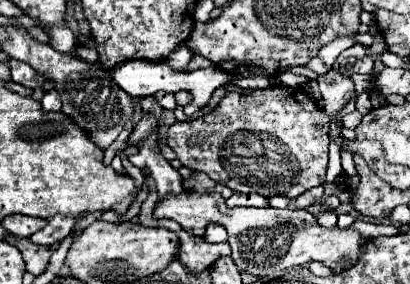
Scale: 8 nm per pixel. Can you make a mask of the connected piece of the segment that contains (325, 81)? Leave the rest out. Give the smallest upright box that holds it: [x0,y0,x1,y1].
[317,69,355,117]

